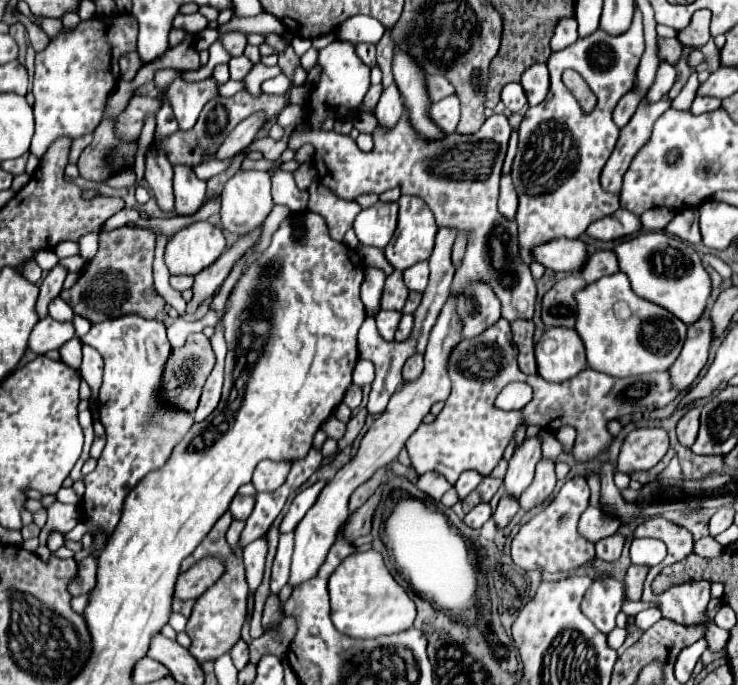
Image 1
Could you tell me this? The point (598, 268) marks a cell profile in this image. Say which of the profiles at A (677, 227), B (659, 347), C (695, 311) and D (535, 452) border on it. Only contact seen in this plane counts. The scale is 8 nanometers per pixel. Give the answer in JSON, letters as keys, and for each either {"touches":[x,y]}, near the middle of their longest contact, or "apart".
{"A":"apart","B":{"touches":[603,276]},"C":{"touches":[616,259]},"D":"apart"}

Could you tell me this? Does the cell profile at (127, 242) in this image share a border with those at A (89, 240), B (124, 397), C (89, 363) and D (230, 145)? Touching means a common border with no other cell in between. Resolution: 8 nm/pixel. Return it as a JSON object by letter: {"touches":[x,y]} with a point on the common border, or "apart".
{"A":{"touches":[97,249]},"B":{"touches":[126,314]},"C":"apart","D":"apart"}

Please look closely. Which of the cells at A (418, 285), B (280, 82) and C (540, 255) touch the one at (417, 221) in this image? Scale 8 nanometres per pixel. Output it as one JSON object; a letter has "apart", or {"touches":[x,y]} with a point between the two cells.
{"A":{"touches":[415,264]},"B":"apart","C":"apart"}

